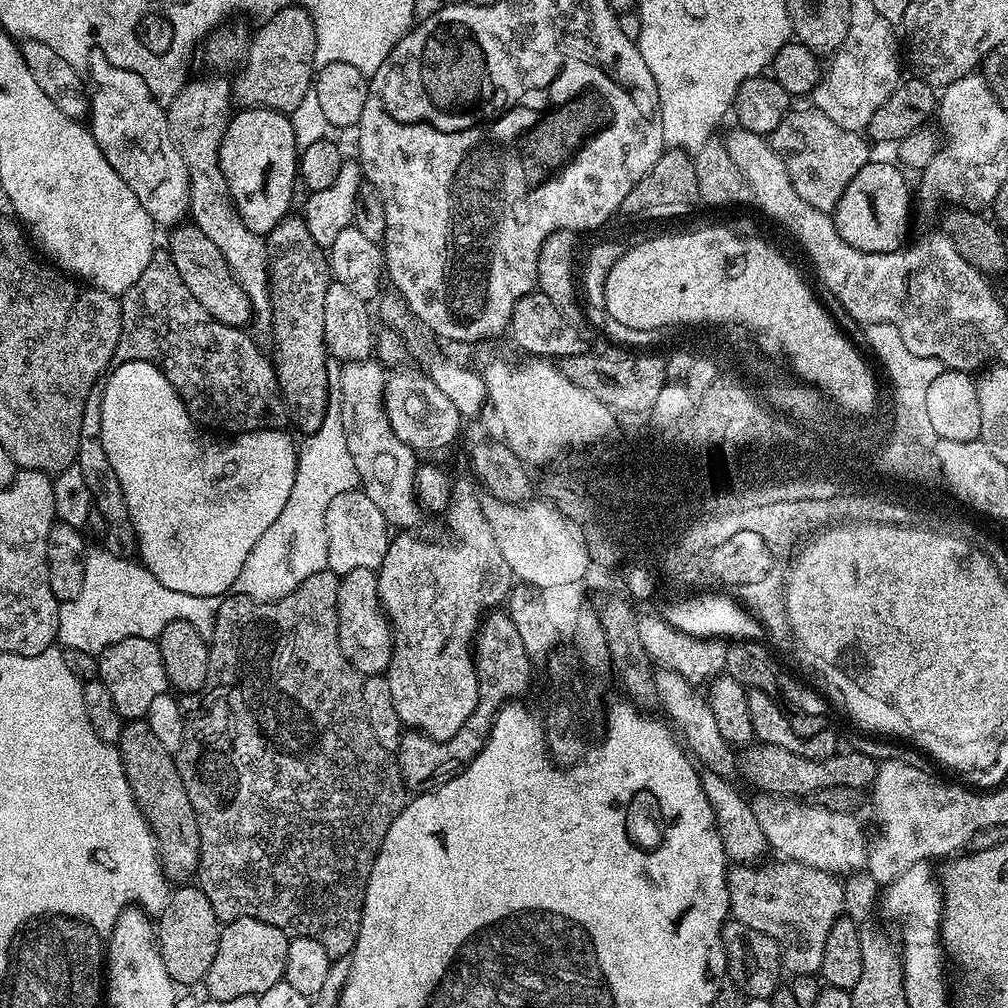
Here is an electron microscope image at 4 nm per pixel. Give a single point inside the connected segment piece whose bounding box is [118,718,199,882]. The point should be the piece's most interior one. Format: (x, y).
(152, 772)

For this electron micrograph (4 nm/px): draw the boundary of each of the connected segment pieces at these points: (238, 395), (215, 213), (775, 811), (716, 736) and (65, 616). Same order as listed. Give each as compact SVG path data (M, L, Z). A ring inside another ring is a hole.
M167 250L153 251L138 282L134 282L134 286L119 297L119 301L122 334L116 347L116 360L145 360L156 364L164 371L197 424L220 434L239 434L263 428L284 428L289 423L273 361L267 355L264 357L263 350L247 336L244 328L226 326L202 310L202 302L198 302L183 285Z
M200 76L197 80L195 78L189 79L184 88L178 90L176 97L166 105L166 111L168 114L168 129L172 135L172 140L178 146L178 150L186 162L186 170L190 178L188 210L191 223L195 224L198 230L202 230L202 234L206 234L206 238L210 238L210 242L214 242L214 246L218 246L218 251L222 253L222 258L226 258L234 278L240 283L242 290L246 290L246 294L252 303L253 313L271 313L273 311L273 293L270 291L268 252L265 248L265 237L260 236L254 230L250 230L250 226L246 226L242 222L242 218L232 201L230 190L226 186L226 178L222 174L222 166L218 162L218 150L222 146L222 134L226 134L228 121L234 115L234 101L229 77Z
M792 798L760 799L764 800L754 804L758 826L762 826L768 847L777 852L777 857L797 860L799 864L833 874L856 874L867 865L868 844L855 815L835 813L815 802L797 802Z
M657 671L656 680L658 698L660 699L659 707L662 712L664 710L663 715L670 721L671 727L682 737L687 751L707 771L719 776L735 777L738 772L737 755L733 752L727 740L722 738L721 731L718 730L717 721L714 719L714 711L708 704L707 695L704 695L697 685L689 683L681 674L672 671Z
M103 546L94 548L85 555L86 578L82 592L76 598L60 603L58 640L64 648L99 654L114 642L122 642L122 638L156 640L164 626L176 620L190 622L198 634L211 637L220 605L217 597L171 590L170 586L163 586L143 564L110 554Z

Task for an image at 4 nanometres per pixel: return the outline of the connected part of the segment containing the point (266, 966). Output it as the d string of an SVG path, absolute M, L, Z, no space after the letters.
M238 918L225 923L220 930L214 962L210 962L210 970L202 981L203 987L208 987L207 995L214 1000L260 997L263 992L270 990L270 986L284 978L289 939L289 933L278 926L270 926L270 922L254 918Z

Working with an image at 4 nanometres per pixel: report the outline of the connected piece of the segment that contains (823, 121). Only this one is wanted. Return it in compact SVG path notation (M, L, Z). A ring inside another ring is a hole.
M807 107L801 112L789 111L788 116L782 118L782 122L778 122L778 126L772 131L770 143L782 158L782 162L786 162L786 170L794 182L794 190L798 190L798 198L810 202L810 206L814 206L814 210L831 213L838 206L846 186L850 186L854 174L858 174L858 170L862 170L862 166L868 164L870 144L860 132L846 130L842 126L838 126L838 122L834 122L834 118L826 118L826 114L816 111L815 107Z

